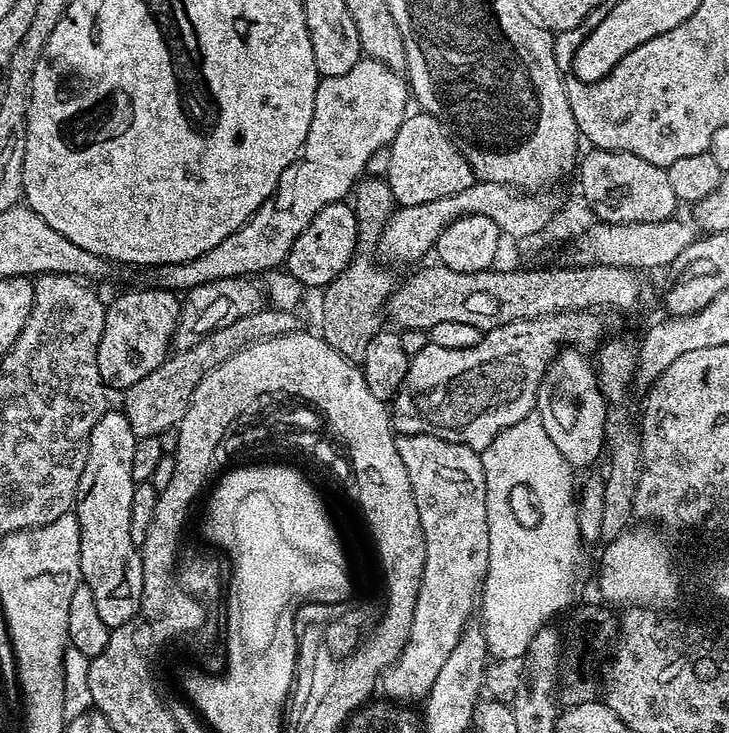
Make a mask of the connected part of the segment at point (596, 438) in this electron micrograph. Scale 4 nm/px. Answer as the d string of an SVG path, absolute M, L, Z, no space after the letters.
M575 346L561 347L549 364L536 395L535 415L542 418L550 442L558 446L558 454L566 458L573 469L588 468L606 448L606 418L610 405L604 401L596 370L591 359Z

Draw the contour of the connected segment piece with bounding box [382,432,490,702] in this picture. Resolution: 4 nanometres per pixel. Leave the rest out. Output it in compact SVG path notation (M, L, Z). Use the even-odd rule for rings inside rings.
M419 432L418 434L410 434L409 436L397 435L396 445L398 446L398 454L402 454L402 463L406 466L406 474L410 474L410 486L414 490L414 502L418 505L418 518L422 522L422 534L426 542L426 566L422 570L422 586L418 590L418 602L414 602L414 622L410 622L410 638L406 642L402 654L384 672L382 676L382 692L384 688L385 694L383 695L389 701L414 702L412 700L417 700L417 702L420 702L427 697L428 691L434 686L434 678L438 678L438 674L442 671L442 666L445 664L446 658L450 658L450 650L454 650L454 646L458 646L460 636L470 623L470 617L468 615L472 611L475 613L478 608L478 597L482 592L484 575L488 569L488 559L490 558L490 526L486 518L486 474L480 461L480 452L465 444L450 442L437 436L431 436L425 432Z

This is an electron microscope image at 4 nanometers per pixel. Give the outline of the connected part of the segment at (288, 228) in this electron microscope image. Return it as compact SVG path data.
M361 58L354 67L346 70L346 74L323 77L314 94L314 118L310 118L310 134L306 134L306 142L300 148L300 155L294 158L294 162L290 162L290 166L286 166L271 203L258 206L258 210L240 227L239 232L218 242L218 246L214 246L214 250L210 250L205 256L190 258L177 264L159 265L155 269L155 287L183 294L206 282L235 276L248 278L256 274L252 272L267 274L279 269L287 261L290 246L294 246L298 234L302 234L302 230L310 226L314 214L318 214L322 206L330 206L335 200L344 200L347 192L349 195L365 175L364 167L380 151L381 155L391 145L392 139L398 134L398 126L402 126L405 116L409 115L408 100L410 104L410 85L407 79L397 69L377 60Z

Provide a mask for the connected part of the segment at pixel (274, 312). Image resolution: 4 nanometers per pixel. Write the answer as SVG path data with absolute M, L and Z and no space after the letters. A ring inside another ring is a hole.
M265 306L254 314L246 314L246 318L238 318L238 322L215 328L210 335L202 338L202 342L198 342L198 346L190 350L173 351L168 359L160 363L158 370L150 370L150 374L146 374L142 382L134 382L134 386L130 386L123 393L122 411L130 422L130 430L134 430L134 434L139 438L159 436L162 430L177 427L190 406L190 398L198 382L202 382L206 373L214 366L226 362L226 358L238 354L238 350L246 346L297 331L296 318L296 312Z

